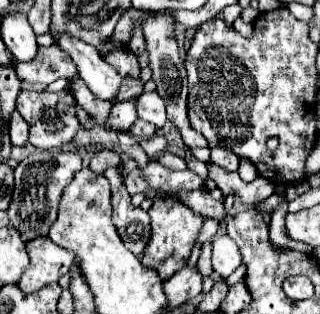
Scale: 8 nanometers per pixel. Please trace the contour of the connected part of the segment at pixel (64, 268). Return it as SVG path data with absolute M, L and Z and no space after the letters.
M34 238L26 244L30 254L30 266L24 270L18 288L26 294L58 282L72 266L74 256L66 248L56 246L50 238Z

